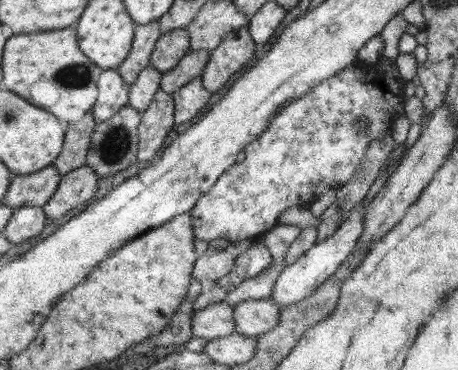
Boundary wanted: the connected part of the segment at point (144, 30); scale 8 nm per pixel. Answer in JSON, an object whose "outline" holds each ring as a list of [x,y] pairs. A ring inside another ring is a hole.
{"outline":[[[159,20],[150,24],[139,25],[137,28],[133,52],[119,69],[119,72],[131,85],[138,81],[138,77],[141,76],[146,68],[153,65],[152,57],[163,33],[164,31]]]}

